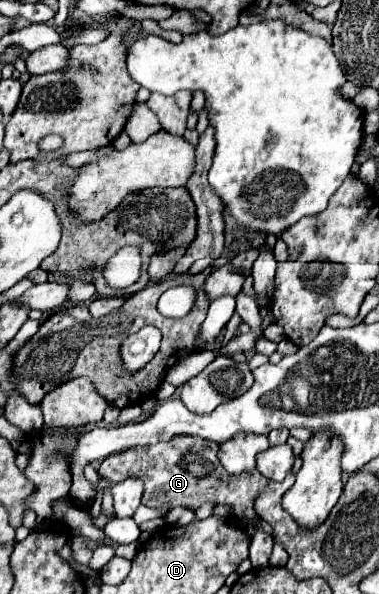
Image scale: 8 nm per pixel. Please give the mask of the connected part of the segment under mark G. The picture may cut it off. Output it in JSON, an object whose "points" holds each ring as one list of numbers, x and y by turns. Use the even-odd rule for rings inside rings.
{"points":[[173,437,167,443,157,443,145,449,127,449,107,457,99,465,99,475,113,483,121,483,127,477,141,479,145,487,141,503,145,507,173,509,177,505,185,505,195,511,203,503,211,501,215,505,225,503,233,507,233,515,239,519,255,519,257,513,253,509,253,499,261,489,265,489,269,479,261,475,261,483,251,483,251,473,227,473,217,459,217,451,219,443,205,441,201,437]]}

